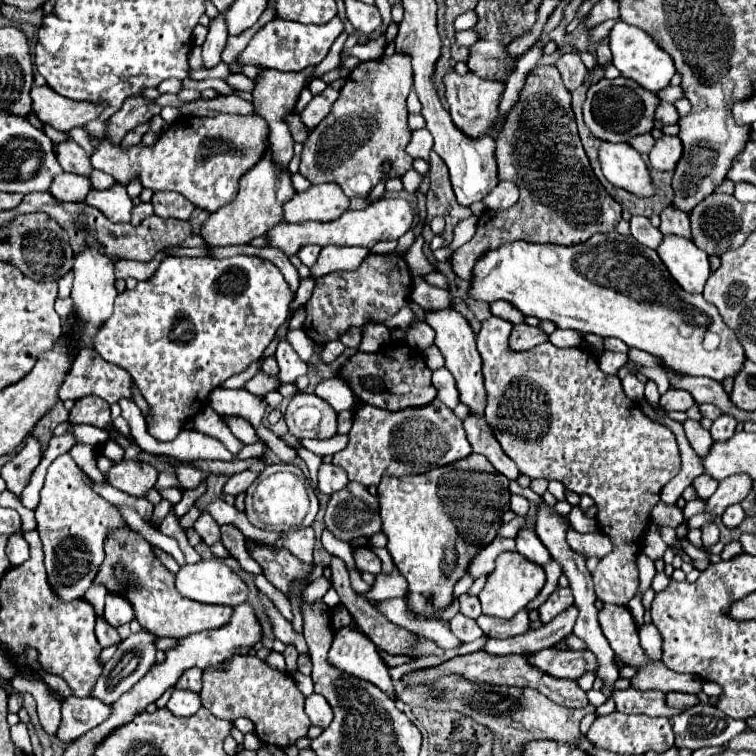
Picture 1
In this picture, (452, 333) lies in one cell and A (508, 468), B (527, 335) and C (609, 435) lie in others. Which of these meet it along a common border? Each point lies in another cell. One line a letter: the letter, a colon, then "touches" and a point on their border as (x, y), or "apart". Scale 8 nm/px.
A: touches (476, 416)
B: apart
C: touches (481, 374)

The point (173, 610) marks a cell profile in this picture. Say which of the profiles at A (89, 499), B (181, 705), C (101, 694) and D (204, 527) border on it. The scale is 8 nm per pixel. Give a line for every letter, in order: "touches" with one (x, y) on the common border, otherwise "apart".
A: touches (104, 551)
B: apart
C: touches (149, 633)
D: apart

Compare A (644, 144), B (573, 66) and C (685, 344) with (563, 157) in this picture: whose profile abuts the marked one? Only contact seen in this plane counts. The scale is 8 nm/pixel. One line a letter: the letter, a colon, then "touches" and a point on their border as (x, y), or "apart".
A: apart
B: touches (562, 80)
C: touches (536, 242)

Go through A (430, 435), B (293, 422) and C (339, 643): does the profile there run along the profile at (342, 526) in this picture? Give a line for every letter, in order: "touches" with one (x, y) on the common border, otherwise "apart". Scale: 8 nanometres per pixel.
A: touches (358, 483)
B: apart
C: apart

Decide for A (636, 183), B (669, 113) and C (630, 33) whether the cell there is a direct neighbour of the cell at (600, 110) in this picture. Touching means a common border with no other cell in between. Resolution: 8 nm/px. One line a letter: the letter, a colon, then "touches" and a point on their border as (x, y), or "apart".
A: touches (613, 142)
B: touches (655, 109)
C: touches (638, 84)

